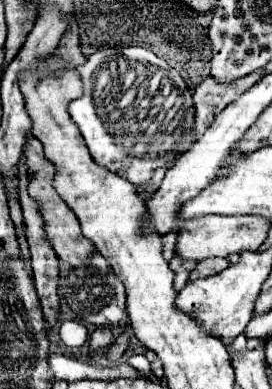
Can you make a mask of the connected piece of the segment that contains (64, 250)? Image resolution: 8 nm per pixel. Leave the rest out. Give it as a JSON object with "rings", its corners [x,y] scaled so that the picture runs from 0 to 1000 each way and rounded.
{"rings":[[[110,337],[96,342],[96,378],[88,378],[88,414],[96,414],[96,429],[103,429],[103,496],[110,506],[140,522],[147,532],[147,553],[154,553],[154,568],[162,568],[162,594],[169,594],[169,609],[191,630],[191,640],[206,645],[213,666],[279,686],[294,676],[324,676],[338,645],[346,645],[346,630],[301,604],[294,594],[294,573],[272,553],[272,542],[221,512],[221,501],[206,496],[199,486],[199,429],[191,419],[176,419],[162,409],[162,388],[154,388],[154,368],[110,347]]]}

